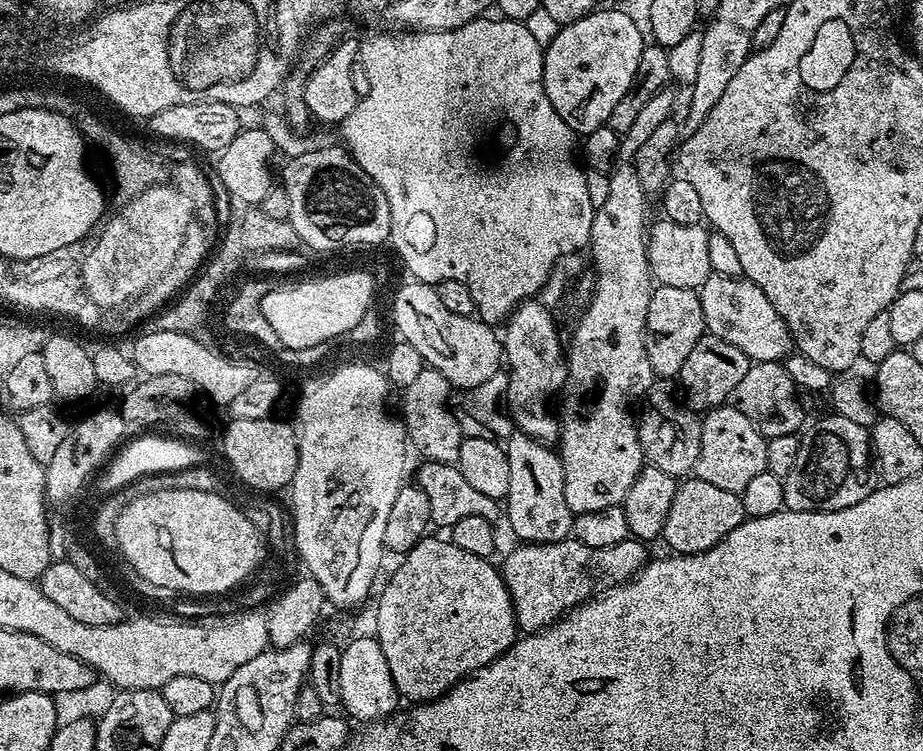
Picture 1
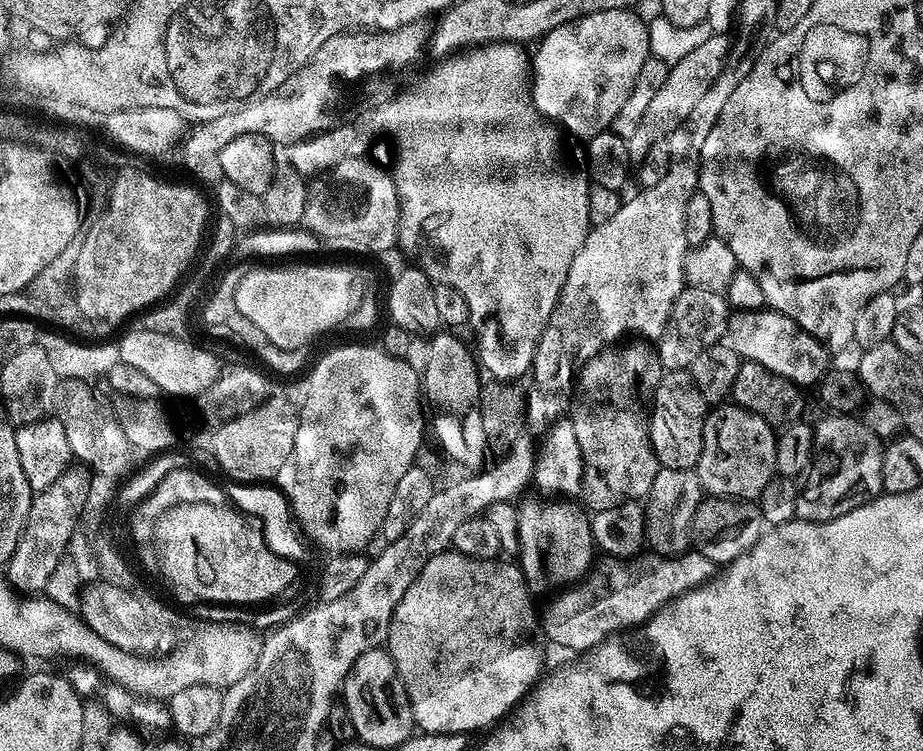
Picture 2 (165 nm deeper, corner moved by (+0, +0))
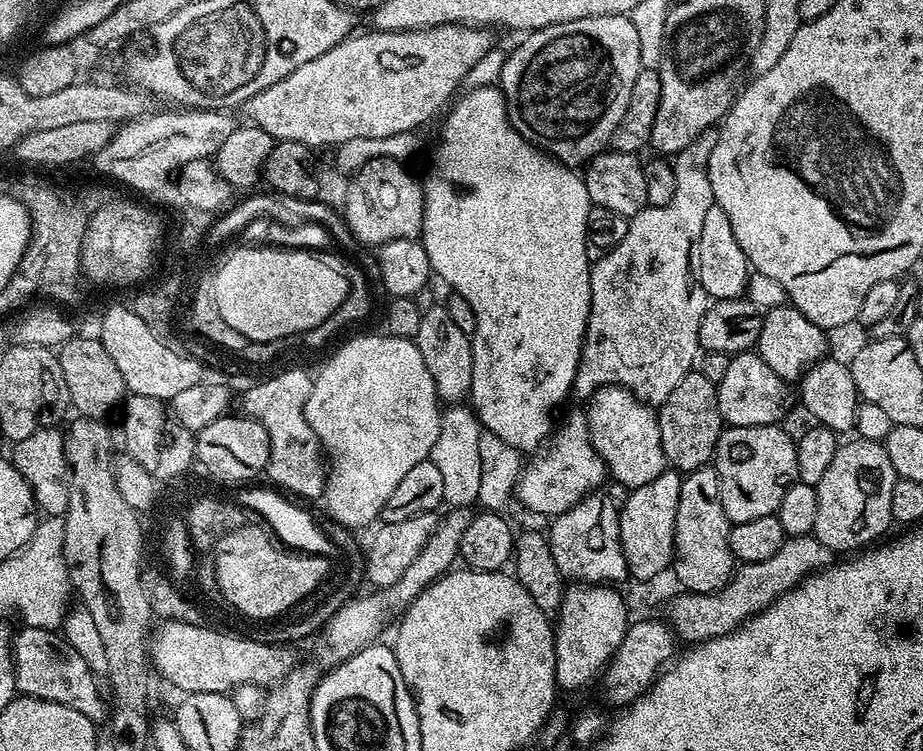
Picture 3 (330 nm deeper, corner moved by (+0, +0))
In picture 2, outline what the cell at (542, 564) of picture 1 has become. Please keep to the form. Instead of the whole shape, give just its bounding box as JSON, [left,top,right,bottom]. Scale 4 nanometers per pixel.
[543,554,718,654]

